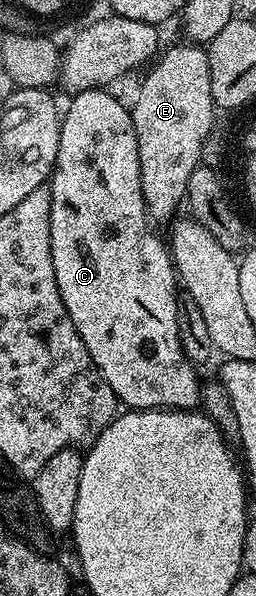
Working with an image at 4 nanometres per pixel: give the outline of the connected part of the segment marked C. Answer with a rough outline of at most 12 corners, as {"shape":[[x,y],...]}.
{"shape":[[71,97],[62,302],[128,410],[192,410],[176,265],[129,105]]}

